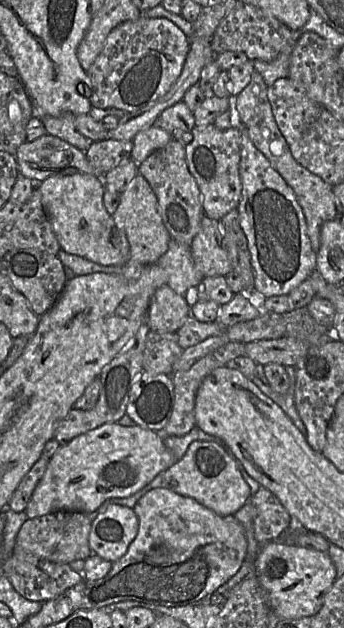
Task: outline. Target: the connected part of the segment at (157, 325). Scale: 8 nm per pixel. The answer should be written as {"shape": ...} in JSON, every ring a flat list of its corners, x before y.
{"shape":[[163,285,152,298,146,322,151,331,176,332,191,314,191,306,184,296]]}

